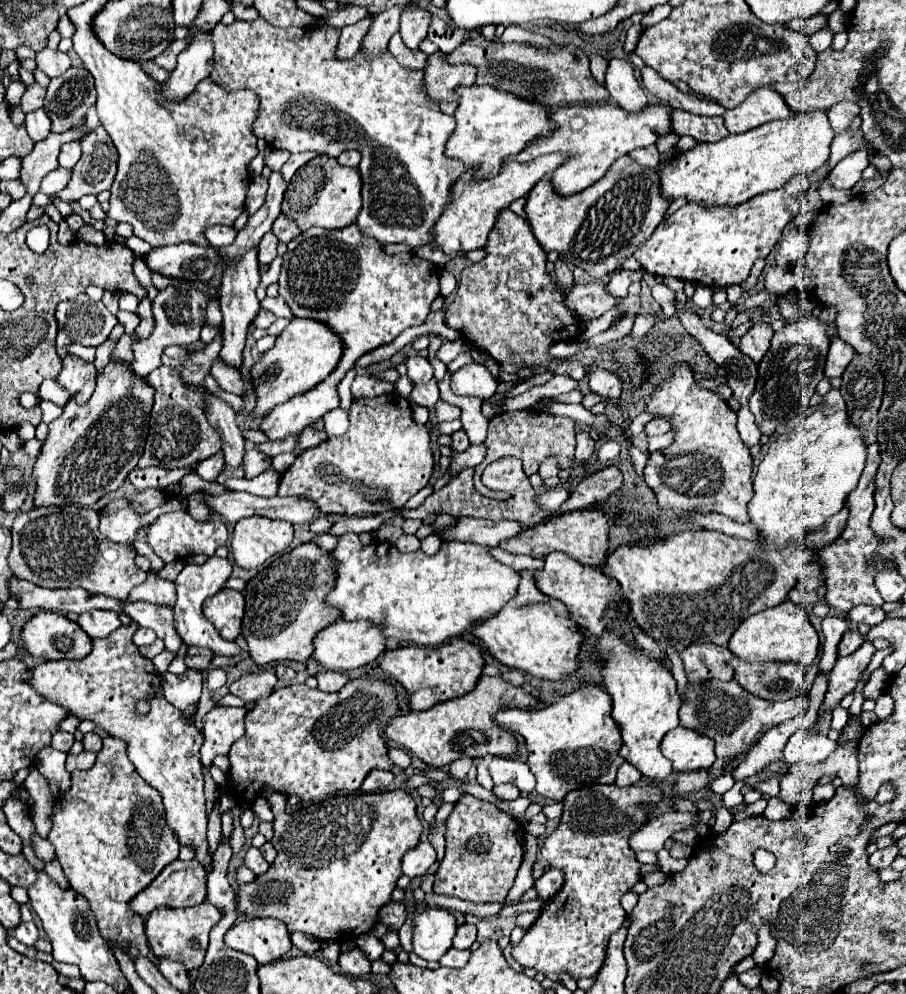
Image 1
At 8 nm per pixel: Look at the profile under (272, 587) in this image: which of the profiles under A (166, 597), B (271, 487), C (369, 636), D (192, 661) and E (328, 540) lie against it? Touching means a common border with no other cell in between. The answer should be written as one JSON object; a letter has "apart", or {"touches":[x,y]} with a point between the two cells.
{"A":"apart","B":"apart","C":{"touches":[319,631]},"D":"apart","E":{"touches":[321,547]}}

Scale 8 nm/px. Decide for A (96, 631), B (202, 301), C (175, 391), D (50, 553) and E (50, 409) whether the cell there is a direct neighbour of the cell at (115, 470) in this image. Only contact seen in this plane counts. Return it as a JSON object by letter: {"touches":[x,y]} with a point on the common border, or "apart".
{"A":"apart","B":{"touches":[135,372]},"C":{"touches":[150,418]},"D":{"touches":[63,505]},"E":{"touches":[57,417]}}

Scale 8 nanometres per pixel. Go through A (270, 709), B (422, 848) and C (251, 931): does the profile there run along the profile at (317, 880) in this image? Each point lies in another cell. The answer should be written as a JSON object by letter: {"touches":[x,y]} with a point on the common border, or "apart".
{"A":{"touches":[333,795]},"B":{"touches":[406,853]},"C":{"touches":[275,919]}}

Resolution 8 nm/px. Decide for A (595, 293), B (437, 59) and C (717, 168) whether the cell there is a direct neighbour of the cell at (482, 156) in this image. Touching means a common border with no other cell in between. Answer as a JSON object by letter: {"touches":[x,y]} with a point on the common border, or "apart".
{"A":"apart","B":{"touches":[461,87]},"C":"apart"}

